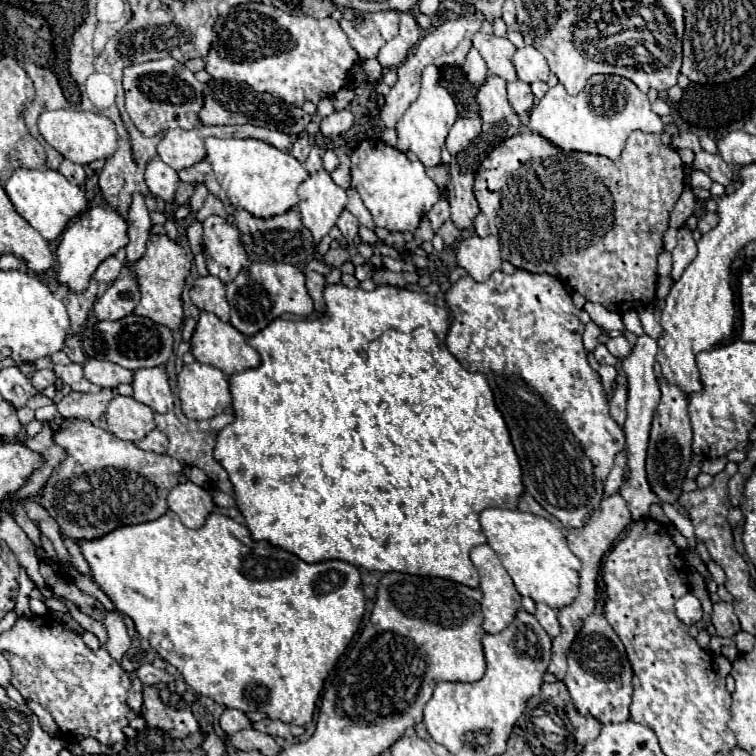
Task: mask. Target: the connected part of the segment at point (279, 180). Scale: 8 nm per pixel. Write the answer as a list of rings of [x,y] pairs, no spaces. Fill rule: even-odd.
[[[206,139],[208,161],[222,189],[236,209],[246,209],[254,217],[274,217],[296,207],[298,185],[308,179],[308,171],[288,151],[280,151],[258,139]]]

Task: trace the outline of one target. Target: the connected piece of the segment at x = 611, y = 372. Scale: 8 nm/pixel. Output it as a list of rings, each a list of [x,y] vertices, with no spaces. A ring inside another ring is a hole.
[[[598,367],[598,373],[600,373],[600,377],[602,377],[602,385],[604,385],[604,389],[606,389],[606,399],[610,399],[612,397],[612,383],[614,383],[614,379],[616,379],[616,369],[614,367]]]

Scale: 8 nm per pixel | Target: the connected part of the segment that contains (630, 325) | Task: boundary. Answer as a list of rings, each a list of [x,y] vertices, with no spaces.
[[[626,311],[626,313],[622,315],[622,321],[624,321],[626,329],[628,329],[628,331],[632,331],[634,335],[642,335],[642,333],[644,333],[642,323],[640,323],[640,319],[638,319],[638,313],[636,313],[636,311]]]

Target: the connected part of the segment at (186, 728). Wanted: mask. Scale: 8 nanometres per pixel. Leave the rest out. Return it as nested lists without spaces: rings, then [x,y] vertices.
[[[144,687],[144,705],[142,717],[150,727],[162,729],[174,739],[184,739],[186,735],[198,731],[198,723],[188,707],[166,705],[160,697],[158,687]]]

